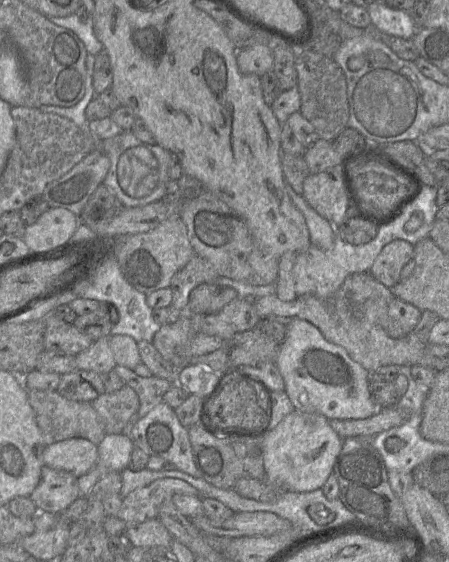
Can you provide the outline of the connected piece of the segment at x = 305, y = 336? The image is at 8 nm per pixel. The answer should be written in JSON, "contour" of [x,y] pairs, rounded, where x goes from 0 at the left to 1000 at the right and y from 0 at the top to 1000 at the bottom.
{"contour":[[[655,568],[637,578],[637,600],[621,616],[612,648],[633,674],[635,698],[666,733],[710,735],[731,747],[813,746],[846,726],[822,696],[824,664],[786,642],[764,617],[731,609],[708,584],[682,569]]]}

